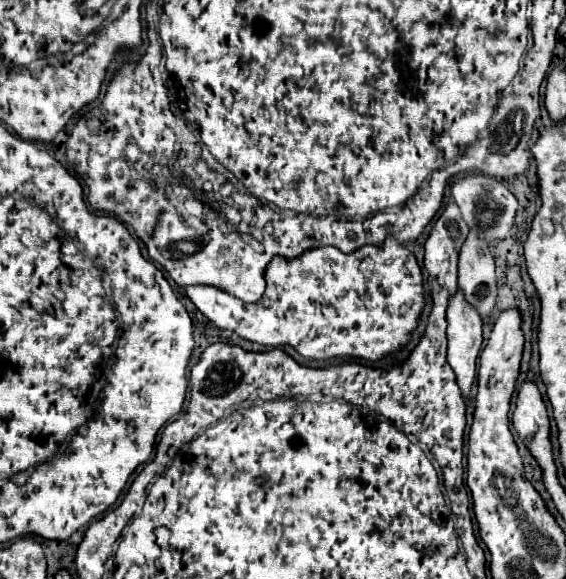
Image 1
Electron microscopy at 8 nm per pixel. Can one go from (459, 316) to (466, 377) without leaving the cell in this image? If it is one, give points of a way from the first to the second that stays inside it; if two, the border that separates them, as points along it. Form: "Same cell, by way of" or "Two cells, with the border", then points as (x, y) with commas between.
Same cell, by way of (460, 347)

